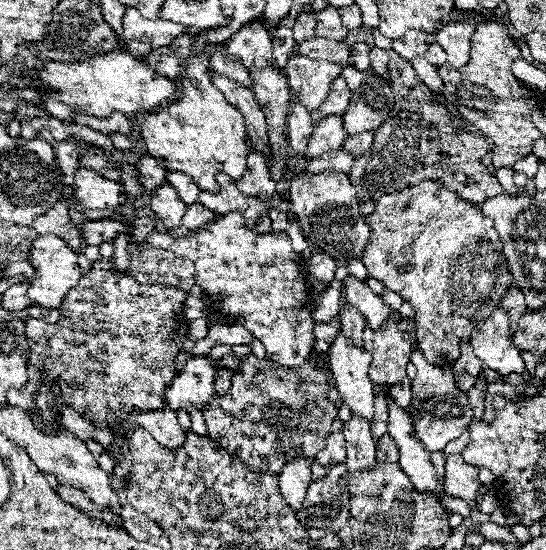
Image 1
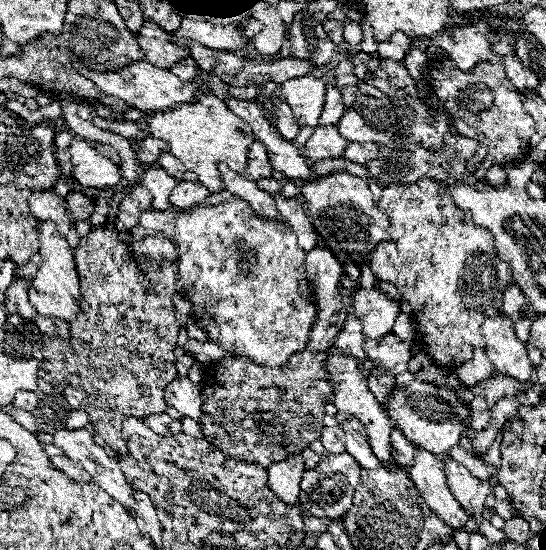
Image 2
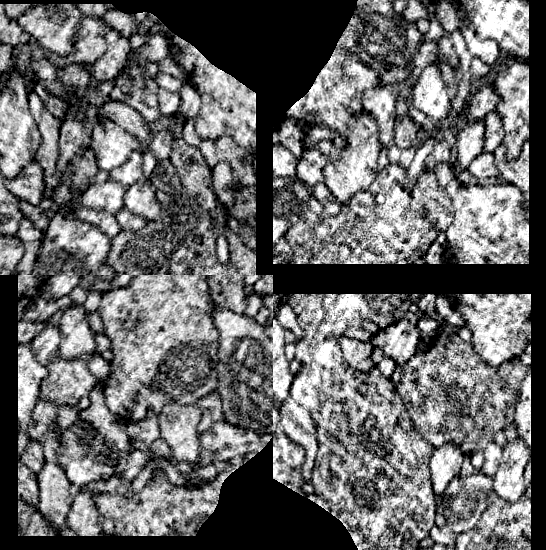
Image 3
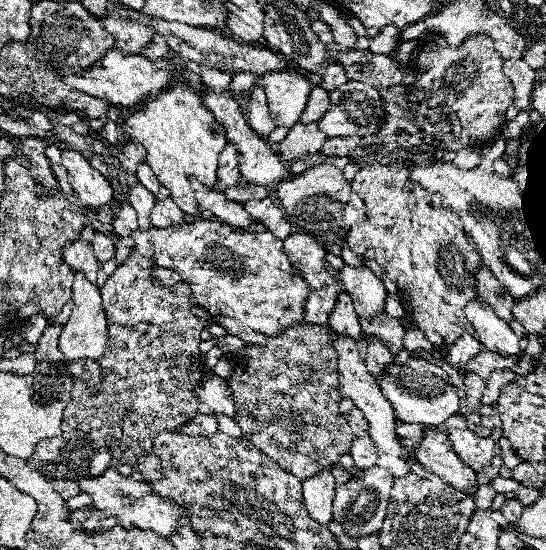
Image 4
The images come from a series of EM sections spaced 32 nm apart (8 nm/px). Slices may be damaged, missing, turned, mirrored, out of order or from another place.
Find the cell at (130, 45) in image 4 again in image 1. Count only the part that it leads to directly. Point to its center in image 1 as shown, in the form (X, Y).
(141, 35)

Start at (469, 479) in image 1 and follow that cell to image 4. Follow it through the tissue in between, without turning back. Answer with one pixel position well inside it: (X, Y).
(476, 450)

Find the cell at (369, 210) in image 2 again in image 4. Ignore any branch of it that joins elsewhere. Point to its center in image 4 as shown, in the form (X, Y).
(317, 198)

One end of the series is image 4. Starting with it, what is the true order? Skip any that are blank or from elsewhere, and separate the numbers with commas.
4, 2, 3, 1

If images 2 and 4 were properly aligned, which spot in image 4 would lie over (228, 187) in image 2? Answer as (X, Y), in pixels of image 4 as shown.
(197, 204)

